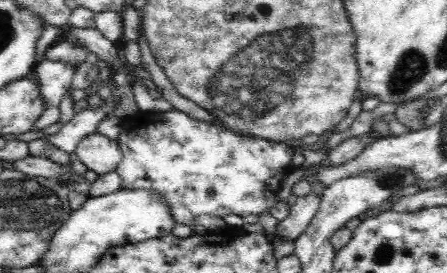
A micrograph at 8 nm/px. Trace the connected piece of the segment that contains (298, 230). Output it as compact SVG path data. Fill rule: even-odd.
M313 192L305 197L297 197L288 217L278 223L275 235L281 236L283 241L295 241L303 235L319 209L320 199Z

